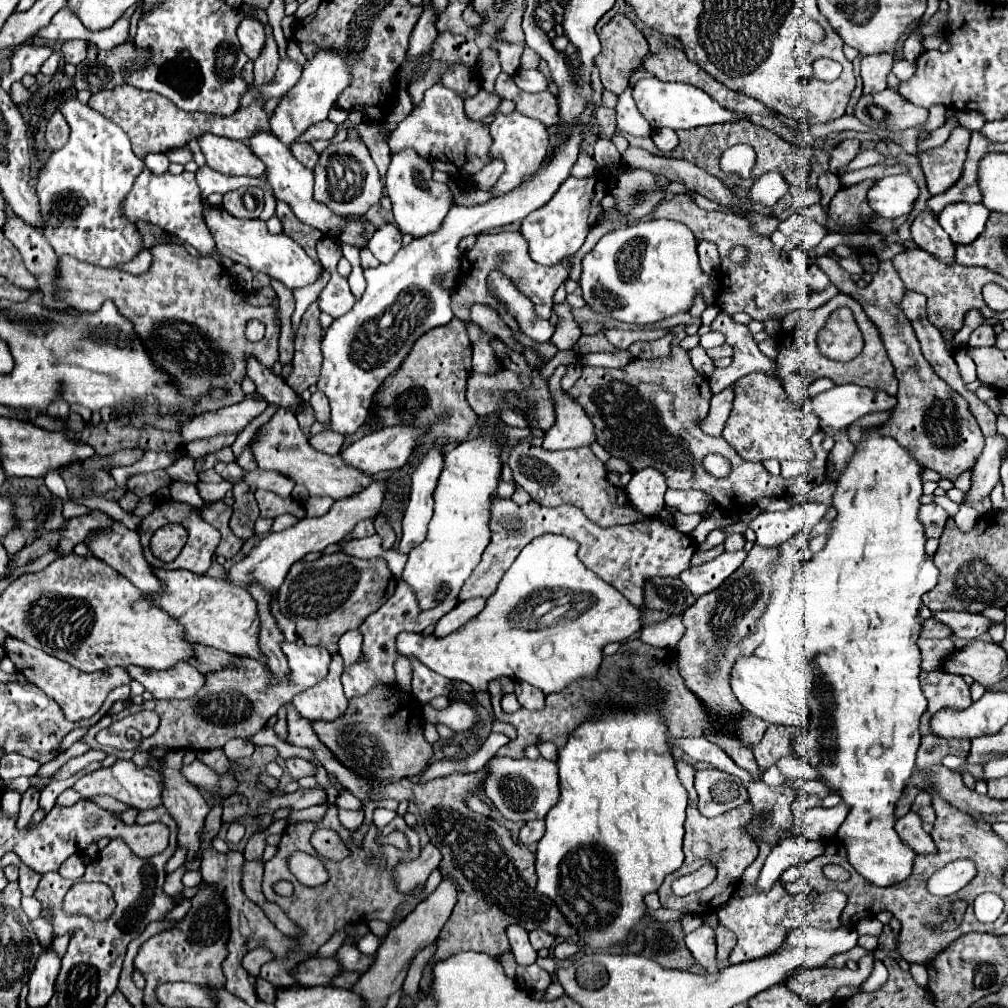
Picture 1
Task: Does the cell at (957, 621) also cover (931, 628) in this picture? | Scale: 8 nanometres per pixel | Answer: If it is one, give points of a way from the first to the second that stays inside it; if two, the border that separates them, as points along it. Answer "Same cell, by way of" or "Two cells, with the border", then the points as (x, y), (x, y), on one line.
Two cells, with the border (933, 617), (935, 620), (941, 621), (943, 622), (943, 624), (949, 626), (949, 628), (951, 628), (951, 630), (953, 631), (953, 634)

